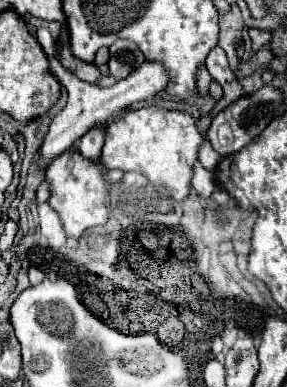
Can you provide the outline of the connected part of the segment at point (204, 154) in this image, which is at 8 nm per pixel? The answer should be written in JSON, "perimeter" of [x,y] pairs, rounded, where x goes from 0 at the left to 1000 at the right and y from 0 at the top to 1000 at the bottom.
{"perimeter":[[[714,354],[707,372],[693,385],[693,419],[728,442],[746,442],[774,406],[739,385],[728,362]]]}

